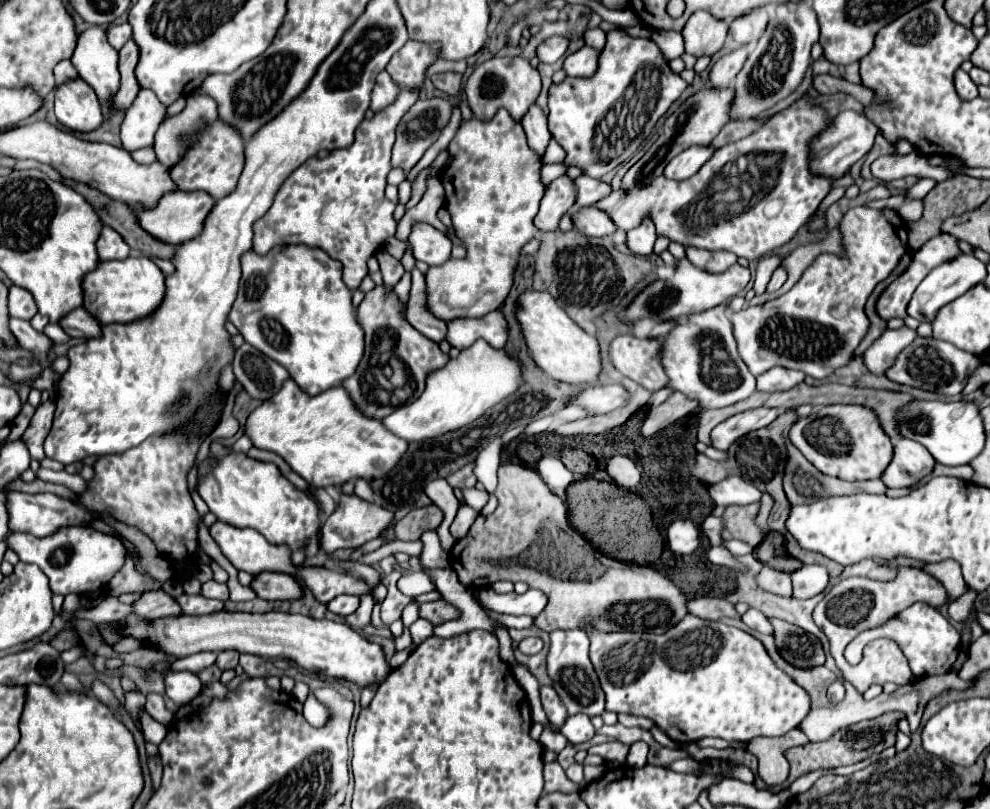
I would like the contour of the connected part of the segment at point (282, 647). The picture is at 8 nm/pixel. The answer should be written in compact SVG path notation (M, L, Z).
M215 612L205 616L183 614L177 618L163 618L151 622L139 622L135 616L129 616L121 624L125 626L123 636L131 634L135 638L149 640L159 650L175 658L185 658L203 650L209 652L237 650L237 652L265 656L265 658L285 656L317 676L349 680L355 682L361 690L369 686L381 686L391 672L383 648L375 642L369 642L365 636L361 636L361 632L349 628L347 624L339 624L331 620L315 620L301 614Z

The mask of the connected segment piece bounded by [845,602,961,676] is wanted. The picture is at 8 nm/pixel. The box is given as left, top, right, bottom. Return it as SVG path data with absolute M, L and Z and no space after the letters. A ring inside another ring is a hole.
M917 602L917 604L909 606L895 620L889 620L887 624L883 624L879 628L871 628L871 630L861 632L845 648L845 660L849 664L859 664L859 660L863 656L863 648L875 638L895 640L899 644L899 648L903 650L905 658L909 660L913 676L933 676L933 674L949 672L953 662L957 660L959 650L961 650L961 634L951 626L951 622L947 618L941 616L939 610L935 610L933 606L929 606L925 602Z

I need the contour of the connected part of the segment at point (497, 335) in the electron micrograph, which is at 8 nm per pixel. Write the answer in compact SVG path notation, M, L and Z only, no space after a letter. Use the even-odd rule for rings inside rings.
M497 308L493 312L487 312L479 318L455 318L447 322L447 340L451 346L463 350L469 348L477 338L487 340L491 346L505 346L505 340L509 336L509 326L505 322L503 312Z

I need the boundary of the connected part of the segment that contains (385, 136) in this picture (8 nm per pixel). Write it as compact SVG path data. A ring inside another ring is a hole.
M409 40L399 52L395 52L395 56L387 64L387 72L403 88L403 92L399 94L399 100L391 108L385 108L383 112L377 112L371 120L363 120L363 124L355 132L355 142L349 148L333 150L325 158L315 158L313 156L289 174L289 178L281 184L279 192L275 194L273 204L267 210L267 214L261 216L253 224L253 232L255 232L253 250L255 252L265 254L273 246L281 246L281 244L307 244L307 246L321 248L329 256L333 256L335 260L343 262L343 282L349 286L349 290L359 288L361 280L367 276L367 260L379 248L383 248L387 238L391 238L395 234L395 228L397 228L397 222L393 220L395 204L391 204L383 196L385 178L391 170L389 158L391 158L391 146L395 142L395 126L397 126L399 118L403 118L403 114L417 102L419 96L411 90L423 84L425 70L435 60L437 60L437 48L435 46L419 44L419 42L413 42L413 40Z

